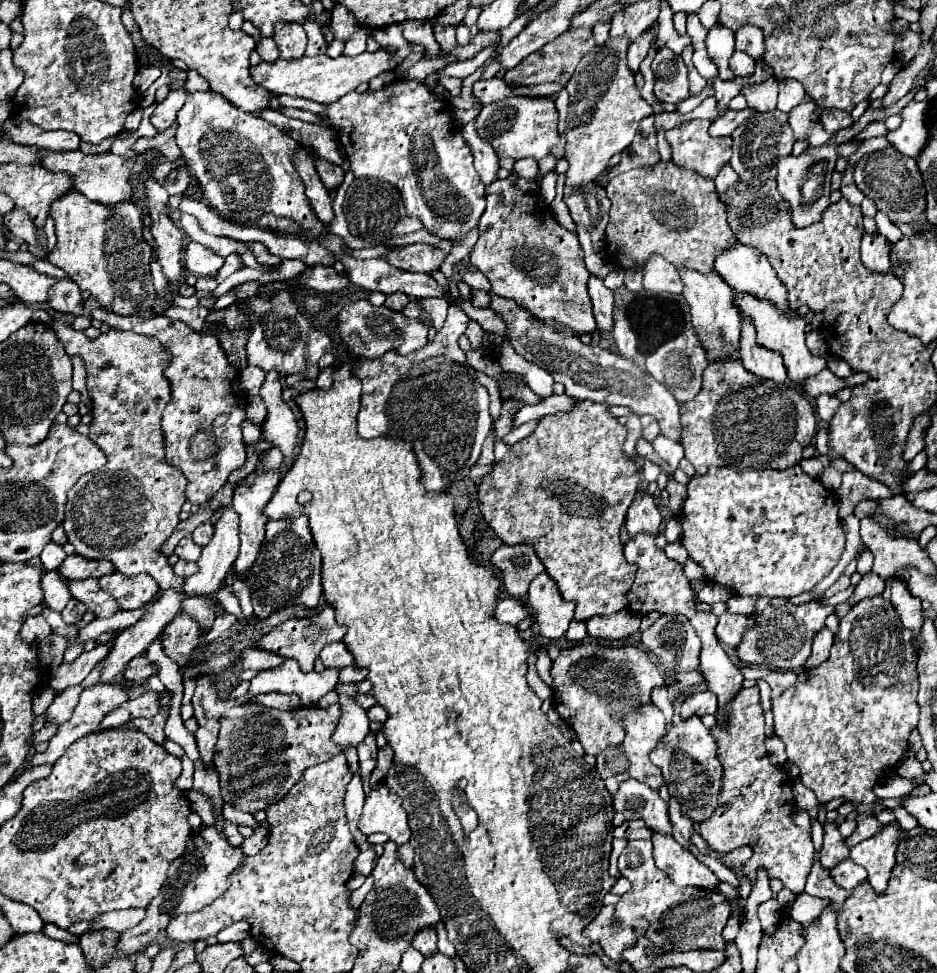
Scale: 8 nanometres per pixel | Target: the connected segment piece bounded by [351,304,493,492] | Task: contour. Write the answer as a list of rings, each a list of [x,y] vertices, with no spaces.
[[[451,304],[443,328],[433,340],[427,340],[423,350],[407,354],[407,358],[389,350],[381,358],[355,358],[351,366],[351,374],[363,382],[359,436],[391,436],[409,442],[421,468],[421,482],[429,492],[445,492],[457,478],[467,476],[493,426],[489,394],[477,382],[475,370],[457,344],[467,322],[467,314]]]

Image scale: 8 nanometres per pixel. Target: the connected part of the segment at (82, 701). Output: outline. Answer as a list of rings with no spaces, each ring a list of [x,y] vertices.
[[[97,684],[97,686],[89,686],[89,688],[85,688],[85,690],[79,694],[79,702],[77,702],[77,706],[75,706],[75,710],[73,710],[73,716],[71,716],[67,722],[63,722],[63,724],[59,726],[57,734],[49,740],[49,750],[45,750],[43,754],[39,754],[39,752],[33,754],[29,766],[53,764],[57,758],[63,756],[63,752],[65,752],[65,750],[67,750],[77,738],[95,732],[97,726],[99,726],[99,720],[103,718],[103,714],[115,710],[115,708],[121,706],[125,700],[127,700],[125,688],[123,688],[123,686],[117,686],[117,684]]]

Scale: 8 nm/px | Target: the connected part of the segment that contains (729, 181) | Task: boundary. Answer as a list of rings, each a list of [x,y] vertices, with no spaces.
[[[727,164],[721,168],[721,172],[717,174],[715,178],[715,186],[717,186],[717,192],[723,196],[727,194],[729,190],[733,190],[737,186],[737,174],[733,172],[733,168]]]

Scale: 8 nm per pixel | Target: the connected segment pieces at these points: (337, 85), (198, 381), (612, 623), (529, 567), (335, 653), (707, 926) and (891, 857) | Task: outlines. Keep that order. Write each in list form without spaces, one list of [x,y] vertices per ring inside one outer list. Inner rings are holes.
[[[391,24],[391,26],[383,26],[379,30],[373,32],[379,42],[379,50],[377,52],[363,52],[359,56],[337,56],[337,58],[329,58],[329,56],[313,56],[313,58],[299,58],[299,60],[277,60],[273,64],[261,62],[255,70],[253,70],[253,80],[255,84],[275,92],[275,94],[289,94],[289,96],[301,96],[307,98],[311,102],[321,102],[321,104],[331,104],[337,102],[341,96],[349,94],[351,90],[355,90],[361,82],[369,82],[371,78],[375,78],[381,72],[387,70],[395,70],[405,58],[409,58],[411,54],[411,42],[403,38],[401,34],[401,26],[399,24]]]
[[[97,308],[91,312],[93,320],[101,320],[117,330],[131,330],[151,338],[157,338],[165,352],[171,356],[163,370],[163,376],[171,386],[171,402],[163,410],[161,430],[165,440],[167,462],[175,464],[185,478],[185,498],[193,506],[209,500],[225,482],[233,470],[245,464],[247,452],[241,440],[241,422],[245,420],[247,396],[239,386],[239,368],[235,368],[221,348],[221,342],[213,334],[201,334],[191,330],[179,320],[167,316],[119,316]]]
[[[621,610],[609,616],[595,616],[587,620],[589,636],[595,640],[627,640],[639,632],[641,614],[631,614],[631,610]]]
[[[503,544],[491,556],[491,564],[497,574],[501,574],[501,582],[513,598],[525,598],[531,580],[545,572],[541,560],[535,556],[535,550],[525,544]]]
[[[333,642],[333,644],[327,644],[323,650],[321,650],[321,660],[327,668],[345,668],[345,666],[351,666],[353,664],[353,656],[349,654],[347,646],[343,642]]]
[[[631,840],[619,856],[619,872],[623,878],[631,882],[631,890],[621,896],[615,906],[613,928],[633,926],[639,918],[655,920],[653,916],[663,916],[659,920],[661,928],[655,930],[657,936],[671,936],[667,944],[663,944],[663,952],[681,952],[681,950],[725,950],[725,940],[721,930],[725,928],[731,906],[727,898],[719,892],[703,890],[703,888],[677,888],[657,866],[653,860],[653,846],[649,840]]]
[[[887,824],[879,834],[851,848],[851,860],[869,872],[867,882],[877,894],[883,894],[883,890],[887,890],[887,882],[895,866],[897,836],[897,828],[893,828],[893,824]]]

